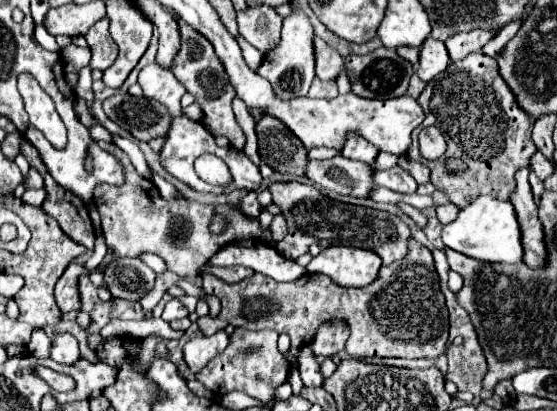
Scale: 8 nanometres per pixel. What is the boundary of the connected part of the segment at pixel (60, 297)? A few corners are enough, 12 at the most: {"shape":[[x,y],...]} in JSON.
{"shape":[[69,264],[55,286],[63,312],[81,310],[79,276],[91,274],[81,264]]}

